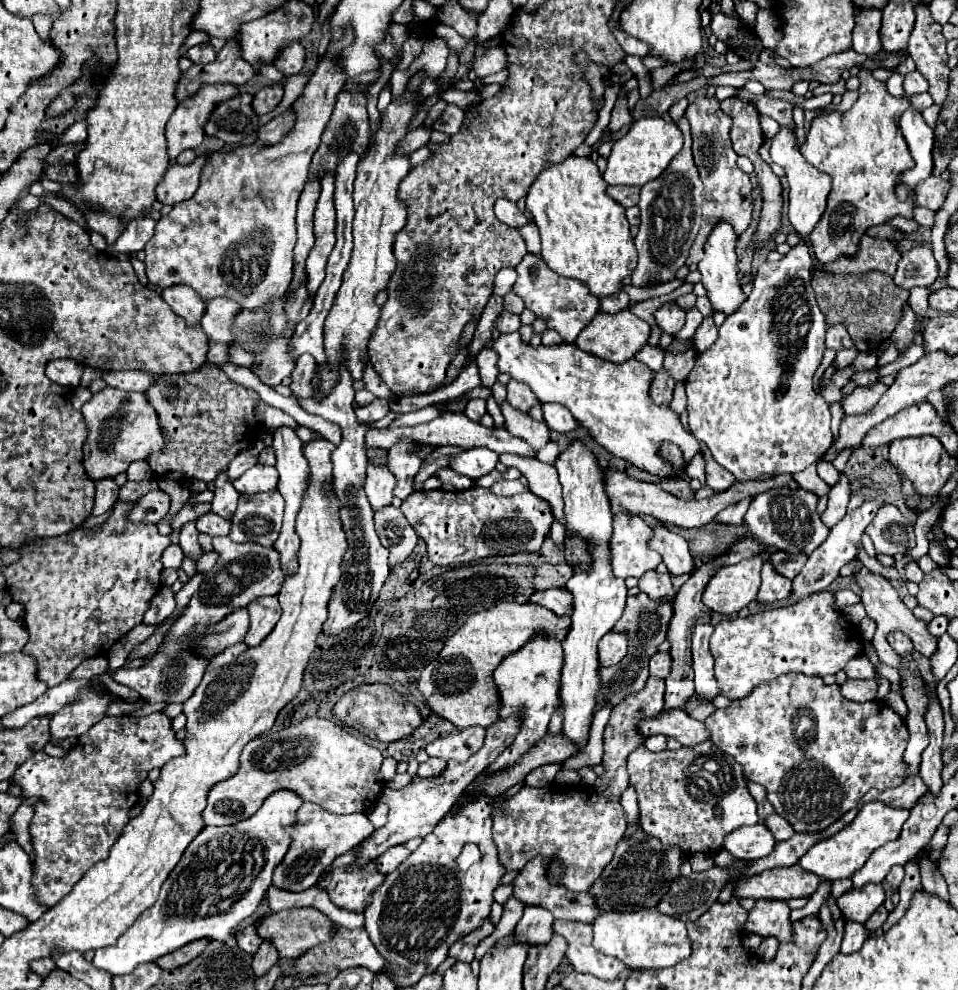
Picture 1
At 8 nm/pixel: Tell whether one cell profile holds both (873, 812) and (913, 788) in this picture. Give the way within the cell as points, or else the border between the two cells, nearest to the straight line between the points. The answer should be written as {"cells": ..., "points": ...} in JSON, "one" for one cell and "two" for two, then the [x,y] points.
{"cells":"two","points":[[860,809],[863,806],[865,806],[865,804],[874,801],[882,802],[883,804],[888,804],[889,806],[891,806],[891,808],[910,809]]}

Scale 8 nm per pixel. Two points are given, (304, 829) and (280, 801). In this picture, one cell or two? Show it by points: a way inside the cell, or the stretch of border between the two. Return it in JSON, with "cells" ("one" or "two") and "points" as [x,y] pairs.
{"cells":"two","points":[[272,885],[273,870],[281,863],[281,860],[284,860],[291,843],[286,829],[291,824],[296,823],[296,813],[304,804],[304,801]]}

